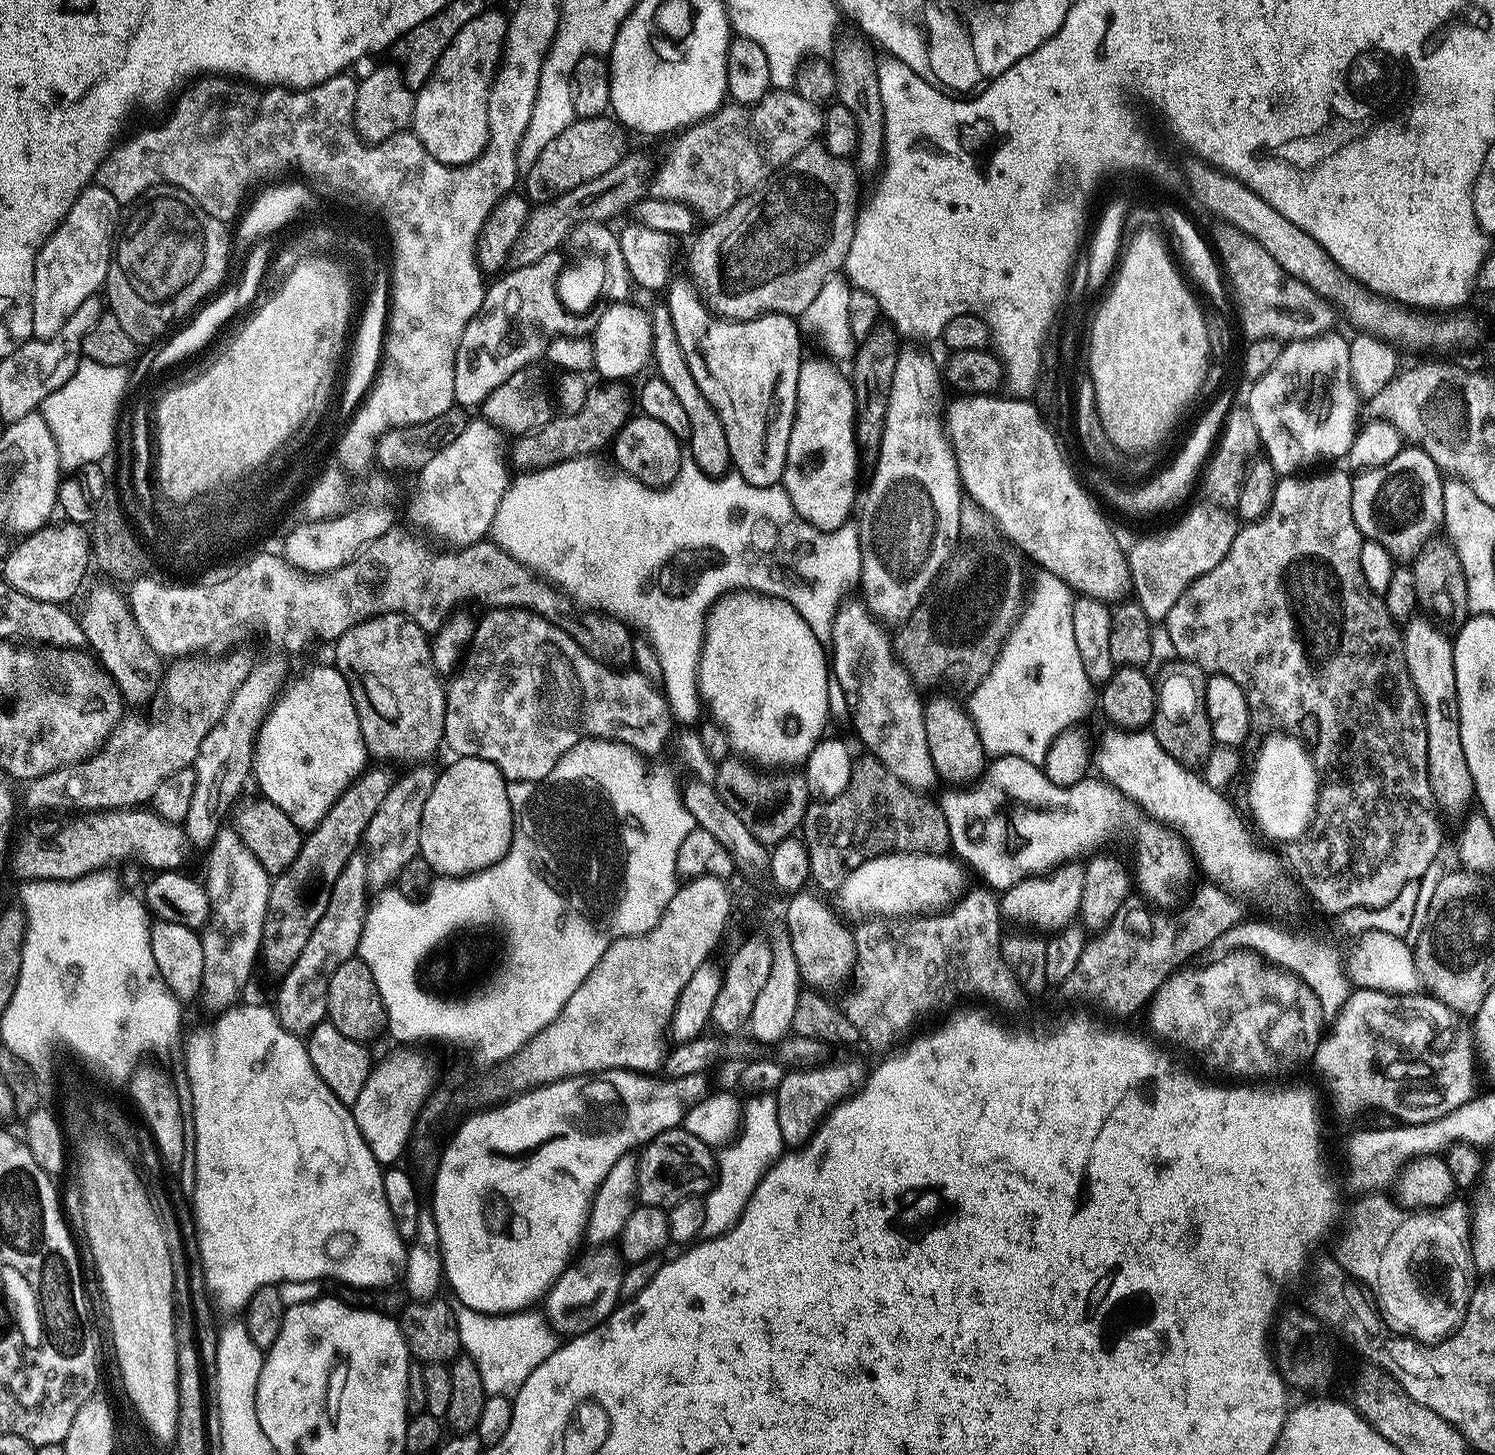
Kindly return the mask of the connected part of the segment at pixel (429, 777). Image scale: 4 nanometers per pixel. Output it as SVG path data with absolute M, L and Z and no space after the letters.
M416 766L404 777L393 783L391 790L382 798L374 818L370 818L368 828L364 831L363 843L368 844L366 859L368 862L368 887L372 890L384 890L388 883L399 881L402 866L418 855L420 850L420 823L426 798L434 786L437 773L428 766Z

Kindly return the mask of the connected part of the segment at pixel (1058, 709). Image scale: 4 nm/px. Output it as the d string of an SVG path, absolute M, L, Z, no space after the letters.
M1040 570L1032 580L1026 603L1005 637L988 675L967 697L967 711L976 724L978 738L989 757L1017 756L1026 762L1043 765L1055 738L1068 728L1079 725L1080 719L1094 708L1094 686L1082 670L1078 645L1074 643L1074 593L1054 574Z

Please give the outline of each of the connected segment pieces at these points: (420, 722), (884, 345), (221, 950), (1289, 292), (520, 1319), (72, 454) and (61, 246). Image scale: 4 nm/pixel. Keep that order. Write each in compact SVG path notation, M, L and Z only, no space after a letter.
M387 612L346 630L334 648L334 667L352 688L363 747L380 760L401 760L404 766L428 762L444 744L446 699L445 685L432 667L429 633L401 612Z
M877 322L864 340L859 341L857 350L850 362L850 379L855 398L855 442L857 461L866 470L876 467L876 459L882 446L882 434L886 422L886 410L890 398L890 386L894 366L898 362L901 345L896 344L898 333L891 324Z
M221 830L216 835L216 841L207 849L208 856L208 922L202 929L200 941L202 942L202 954L204 955L204 987L202 989L202 1001L213 1014L220 1014L226 1008L233 1007L237 1003L236 995L240 987L252 976L252 967L257 967L260 955L260 943L264 933L264 919L268 909L268 899L272 889L272 880L262 862L247 848L246 842L240 837L239 831Z
M1217 223L1210 233L1211 243L1214 245L1214 251L1218 257L1219 265L1223 271L1223 279L1226 281L1227 291L1230 293L1231 303L1234 305L1234 312L1240 315L1241 333L1251 333L1251 336L1262 338L1274 338L1281 342L1291 342L1294 340L1313 340L1316 336L1325 335L1332 324L1334 309L1327 300L1324 300L1310 286L1306 286L1298 278L1286 274L1270 254L1262 248L1250 236L1248 232L1234 224Z
M462 1303L455 1305L457 1316L454 1323L460 1329L460 1346L465 1353L472 1355L476 1363L475 1375L479 1376L485 1393L493 1396L511 1397L526 1378L543 1362L546 1352L536 1345L536 1320L532 1314L516 1314L511 1317L512 1325L508 1328L509 1317L504 1314L475 1312Z
M84 358L72 377L43 401L40 413L46 426L50 426L50 434L54 436L60 455L60 467L65 473L75 473L88 464L100 464L103 456L111 450L116 440L120 403L128 384L130 372L127 367L102 366L102 362Z
M89 186L70 206L64 221L52 232L52 237L36 255L36 273L32 287L32 335L38 340L49 340L62 330L66 318L105 287L108 267L112 264L114 241L118 236L116 219L122 206L110 190Z

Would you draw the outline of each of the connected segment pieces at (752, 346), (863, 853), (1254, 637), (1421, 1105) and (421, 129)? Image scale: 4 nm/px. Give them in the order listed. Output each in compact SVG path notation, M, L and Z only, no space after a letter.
M689 283L675 284L666 292L670 322L674 322L678 346L682 346L682 354L686 354L686 362L690 366L690 374L694 374L694 382L698 382L698 390L706 394L706 402L714 406L722 422L722 430L726 430L735 475L750 482L750 486L765 488L780 484L784 479L790 430L796 420L798 370L802 359L799 323L791 316L779 316L773 312L769 316L758 316L755 320L726 320L712 315Z
M857 755L853 759L850 782L846 782L846 790L842 790L842 794L838 794L834 799L825 800L819 805L820 825L814 829L814 832L818 837L818 854L820 854L820 864L822 864L818 874L824 874L824 876L819 876L814 884L817 889L821 888L829 894L835 893L847 876L847 874L842 874L842 878L838 876L838 866L836 868L832 866L832 846L840 846L844 850L844 860L854 860L854 862L858 860L864 862L874 856L884 856L887 852L911 851L914 845L928 856L943 857L944 851L947 853L951 847L950 832L939 803L935 799L928 800L932 798L906 786L906 782L896 780L894 774L890 774L890 770L886 770L886 766L882 766L882 762L878 762L875 756L863 755Z
M1347 471L1344 472L1320 472L1317 476L1288 474L1277 479L1275 496L1266 515L1261 520L1245 523L1237 531L1226 558L1222 558L1222 562L1218 562L1214 570L1202 574L1184 591L1182 598L1174 602L1166 627L1168 640L1172 643L1173 650L1181 656L1181 661L1199 668L1203 673L1225 676L1238 682L1238 686L1246 694L1249 709L1257 717L1268 715L1280 727L1277 729L1281 733L1299 738L1307 745L1317 773L1332 780L1332 796L1344 796L1356 820L1362 815L1362 812L1356 813L1356 808L1361 811L1368 808L1368 816L1372 816L1372 828L1376 828L1376 848L1380 848L1380 852L1388 852L1388 892L1396 892L1396 884L1406 890L1418 882L1416 872L1408 872L1408 868L1431 869L1435 865L1436 855L1440 852L1440 824L1436 821L1438 805L1432 794L1430 778L1424 780L1424 768L1428 765L1426 722L1406 666L1402 632L1397 621L1388 613L1383 599L1372 592L1370 586L1366 586L1366 578L1362 578L1360 555L1365 539L1354 522L1353 477Z
M1356 988L1331 1021L1330 1031L1321 1039L1316 1051L1314 1065L1328 1083L1328 1092L1336 1103L1338 1115L1356 1116L1372 1107L1388 1116L1397 1116L1397 1121L1406 1124L1429 1124L1473 1099L1477 1091L1476 1072L1478 1076L1473 1029L1469 1025L1467 1028L1464 1025L1467 1023L1450 1010L1450 1006L1438 1002L1433 996L1408 995L1391 990L1379 992Z
M500 10L478 14L446 46L430 78L412 101L411 131L438 162L457 165L476 159L488 141L488 90L500 65L502 45L508 33L508 16Z

